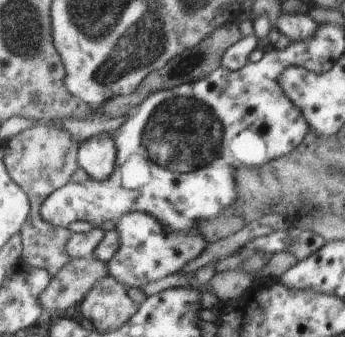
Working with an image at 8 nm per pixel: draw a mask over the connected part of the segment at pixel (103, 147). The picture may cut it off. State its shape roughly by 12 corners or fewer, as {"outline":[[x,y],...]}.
{"outline":[[109,133],[91,137],[80,163],[104,182],[117,169],[118,145]]}

